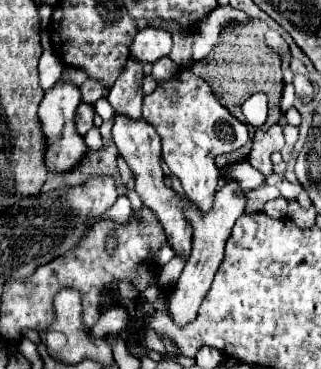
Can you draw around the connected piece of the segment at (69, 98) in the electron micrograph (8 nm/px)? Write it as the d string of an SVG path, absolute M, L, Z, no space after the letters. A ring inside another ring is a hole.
M58 81L52 89L48 89L44 93L44 99L40 103L40 121L42 121L42 129L46 133L46 165L56 169L56 171L66 171L70 167L74 167L82 155L88 151L82 135L76 133L76 127L74 127L74 115L76 115L76 109L78 105L82 103L82 93L80 89L74 85L74 83L62 83Z

